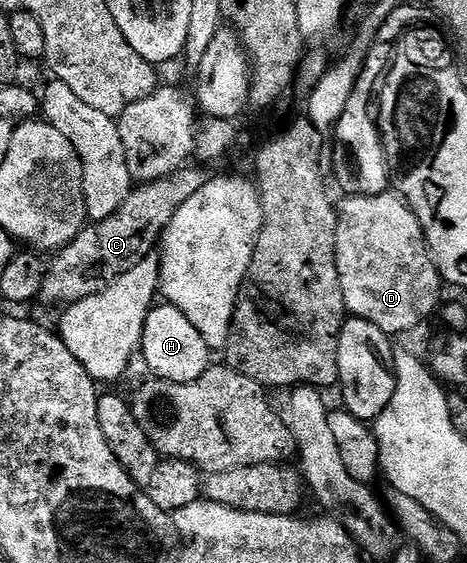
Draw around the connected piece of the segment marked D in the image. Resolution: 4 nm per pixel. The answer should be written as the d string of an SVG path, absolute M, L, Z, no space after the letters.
M383 192L381 194L352 194L343 197L343 202L340 201L336 206L336 213L338 215L338 223L336 223L336 232L334 239L336 240L336 268L340 272L340 288L344 292L344 304L347 311L353 317L363 318L372 324L376 324L376 328L380 328L387 336L395 336L394 334L406 334L409 330L414 330L421 324L425 318L435 317L436 311L439 309L440 303L443 301L442 289L444 283L440 272L436 268L436 264L432 260L430 250L426 246L426 237L420 228L420 222L416 220L416 216L410 210L408 203L403 198L398 197L394 192Z

